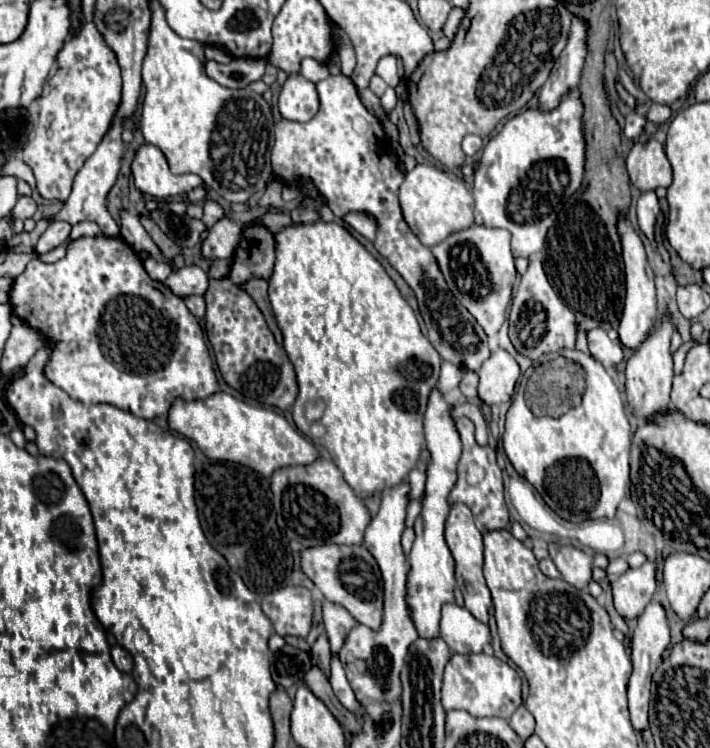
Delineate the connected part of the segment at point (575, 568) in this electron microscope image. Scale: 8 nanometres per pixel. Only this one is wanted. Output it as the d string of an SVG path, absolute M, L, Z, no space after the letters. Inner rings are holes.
M550 543L550 557L570 585L584 589L592 579L592 557L578 547Z

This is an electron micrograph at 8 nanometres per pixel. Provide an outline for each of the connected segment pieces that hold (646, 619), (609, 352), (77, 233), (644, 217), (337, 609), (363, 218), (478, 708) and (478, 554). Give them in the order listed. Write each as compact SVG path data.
M650 601L644 613L638 617L636 629L632 633L632 677L628 685L628 703L630 703L630 719L634 729L644 729L648 725L648 699L650 699L650 679L656 667L662 661L664 649L670 645L670 627L666 619L666 609L658 601Z
M592 329L588 331L588 349L594 359L598 359L606 369L616 367L618 363L624 361L624 351L622 345L618 343L618 333L616 337L610 337L609 331L605 329Z
M80 221L80 223L76 223L72 227L72 233L70 233L68 241L82 239L82 237L100 237L100 235L104 235L104 233L100 231L100 227L96 223L92 223L92 221Z
M654 191L642 193L642 197L638 199L638 225L654 249L658 247L656 239L654 239L654 225L656 225L658 213L660 213L660 205L658 205L656 193Z
M324 601L324 625L330 639L330 649L334 655L338 655L344 639L348 637L348 631L356 627L356 621L352 619L352 615L348 615L348 611L344 611L344 607Z
M348 213L344 217L344 221L350 223L366 239L370 239L370 241L376 239L376 221L370 215L354 215L354 213Z
M452 653L442 681L442 707L444 711L462 709L468 711L472 717L502 717L510 719L512 711L522 703L522 681L518 673L504 661L498 661L494 655L472 653L460 655Z
M454 503L450 507L444 537L446 537L448 549L450 549L452 557L454 557L454 563L456 563L456 583L458 583L462 595L464 595L466 609L472 615L476 615L476 619L480 619L482 623L488 623L488 609L492 605L492 599L490 599L490 591L486 587L484 573L482 573L482 567L484 567L484 541L482 541L482 533L474 525L472 511L468 507L464 507L464 503Z

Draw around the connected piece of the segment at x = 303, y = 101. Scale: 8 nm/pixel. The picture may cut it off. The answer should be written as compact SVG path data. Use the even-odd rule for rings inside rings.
M290 75L278 99L278 109L284 119L308 121L320 109L316 85L302 75Z

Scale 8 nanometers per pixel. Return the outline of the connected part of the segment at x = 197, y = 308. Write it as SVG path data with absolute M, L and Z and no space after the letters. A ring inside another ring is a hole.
M188 295L188 297L184 297L184 303L186 303L188 311L190 311L194 317L198 317L198 319L204 317L204 299L202 299L202 297L198 297L198 295Z

